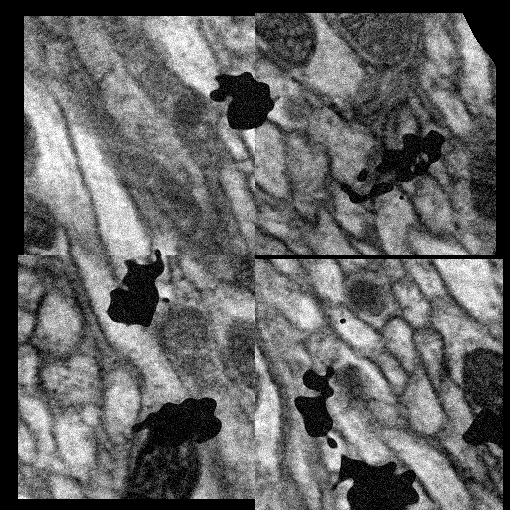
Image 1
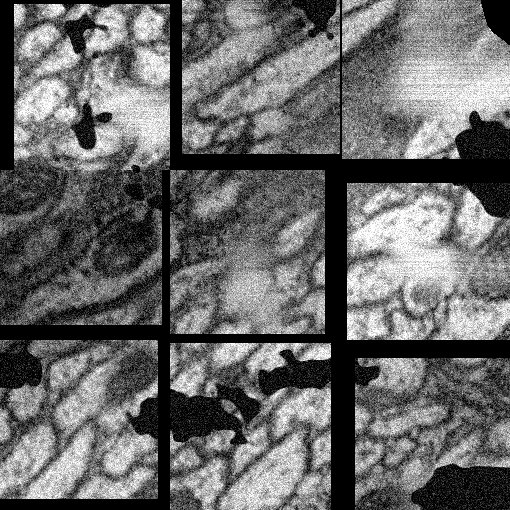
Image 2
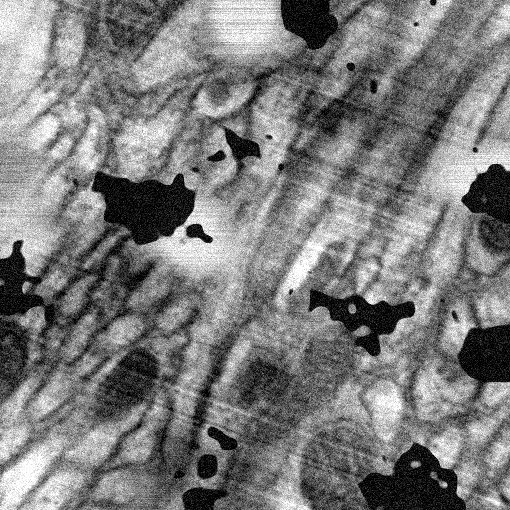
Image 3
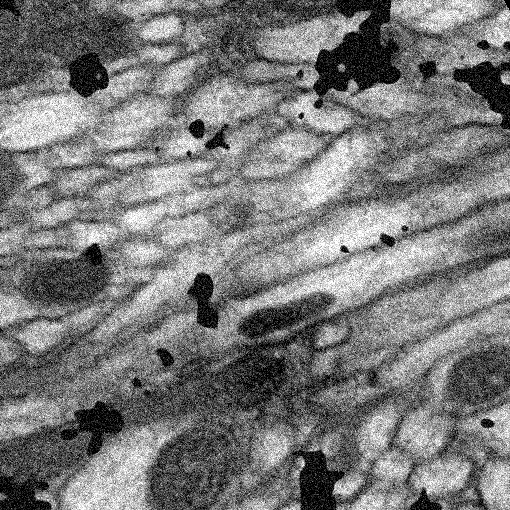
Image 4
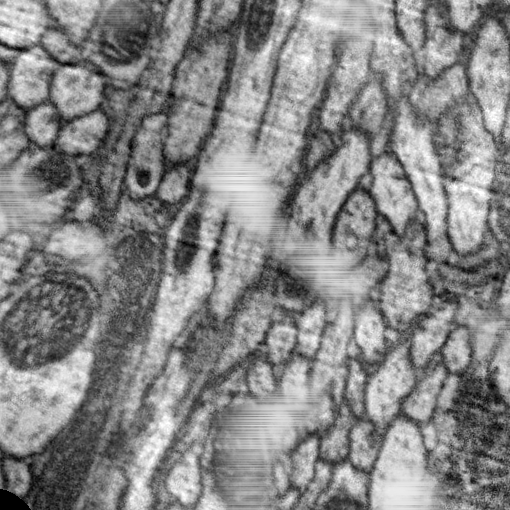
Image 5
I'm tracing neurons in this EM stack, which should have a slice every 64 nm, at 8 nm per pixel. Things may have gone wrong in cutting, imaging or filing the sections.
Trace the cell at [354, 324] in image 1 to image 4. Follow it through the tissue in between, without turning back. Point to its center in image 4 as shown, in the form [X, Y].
[103, 235]

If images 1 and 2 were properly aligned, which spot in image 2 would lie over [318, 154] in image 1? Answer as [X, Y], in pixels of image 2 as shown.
[387, 325]

